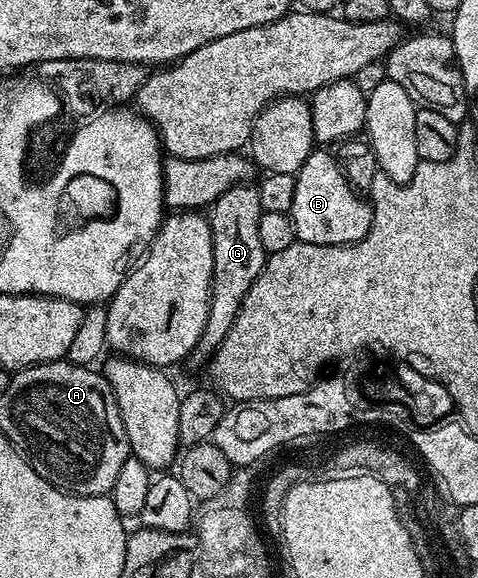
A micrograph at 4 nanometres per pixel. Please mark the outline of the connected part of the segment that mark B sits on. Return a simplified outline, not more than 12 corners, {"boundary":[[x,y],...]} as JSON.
{"boundary":[[333,154],[300,165],[297,242],[359,243],[373,211]]}

